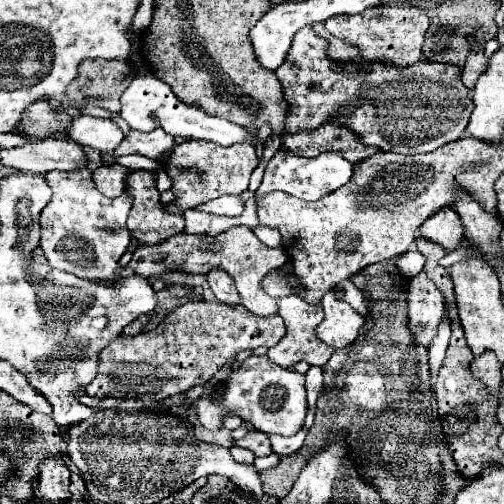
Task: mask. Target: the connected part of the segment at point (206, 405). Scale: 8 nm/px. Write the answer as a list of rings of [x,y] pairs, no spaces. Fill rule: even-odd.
[[[251,355],[241,363],[239,371],[233,371],[227,377],[223,401],[197,399],[193,401],[193,405],[201,425],[209,431],[217,431],[223,423],[225,413],[231,411],[267,435],[293,436],[303,427],[305,415],[307,415],[305,375],[295,373],[291,369],[283,369],[277,363],[269,361],[269,357]]]

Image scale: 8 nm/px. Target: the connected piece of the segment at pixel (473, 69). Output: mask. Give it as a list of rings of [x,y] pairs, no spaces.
[[[473,47],[471,53],[469,53],[469,57],[467,57],[467,63],[463,67],[463,73],[461,73],[463,85],[467,89],[473,89],[475,83],[477,83],[477,79],[479,79],[479,75],[485,69],[487,69],[487,59],[483,57],[483,47]]]

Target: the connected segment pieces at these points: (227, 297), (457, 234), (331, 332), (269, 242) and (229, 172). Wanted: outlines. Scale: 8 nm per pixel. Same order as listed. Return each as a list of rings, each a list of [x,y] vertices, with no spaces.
[[[211,269],[207,273],[207,283],[213,291],[213,295],[217,299],[221,299],[223,303],[233,303],[233,305],[241,305],[239,303],[239,293],[235,289],[235,283],[231,277],[225,275],[223,269]]]
[[[445,207],[443,211],[437,211],[431,219],[427,219],[423,227],[419,227],[417,237],[439,243],[439,247],[443,247],[445,251],[455,251],[463,237],[463,225],[459,215],[451,207]]]
[[[333,291],[323,297],[321,305],[325,311],[325,321],[317,327],[319,339],[327,341],[327,345],[333,349],[351,345],[359,335],[363,317],[357,315],[347,303],[343,303]]]
[[[259,225],[259,227],[253,229],[253,233],[255,233],[267,247],[281,247],[281,235],[279,235],[279,231],[275,231],[275,229],[271,229],[271,227]]]
[[[187,139],[183,143],[177,143],[165,163],[165,171],[173,181],[171,191],[175,195],[175,201],[163,203],[163,209],[179,215],[221,195],[241,195],[249,187],[249,177],[257,165],[259,159],[255,155],[255,147],[249,141],[237,143],[233,147],[221,147],[217,143],[201,139]]]

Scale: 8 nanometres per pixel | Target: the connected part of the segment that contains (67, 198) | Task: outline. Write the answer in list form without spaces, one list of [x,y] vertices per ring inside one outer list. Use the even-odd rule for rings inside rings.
[[[82,169],[79,173],[67,173],[67,171],[49,171],[43,175],[47,185],[53,189],[51,201],[45,205],[41,211],[41,249],[43,255],[47,257],[49,265],[73,273],[81,279],[95,281],[95,283],[117,283],[119,273],[121,273],[121,257],[127,251],[131,243],[131,233],[127,231],[127,215],[132,207],[132,195],[128,189],[125,189],[117,199],[105,197],[93,183],[92,173],[89,170]]]

